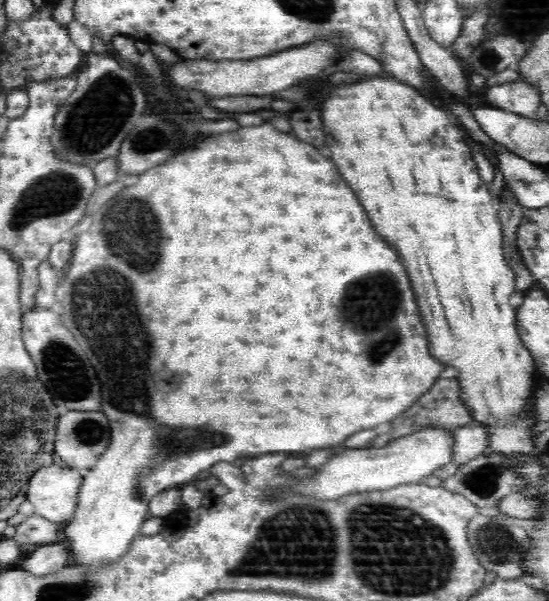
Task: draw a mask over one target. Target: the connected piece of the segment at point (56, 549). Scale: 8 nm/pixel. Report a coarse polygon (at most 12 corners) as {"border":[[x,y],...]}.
{"border":[[59,542],[38,546],[17,564],[35,576],[69,565],[70,550]]}

